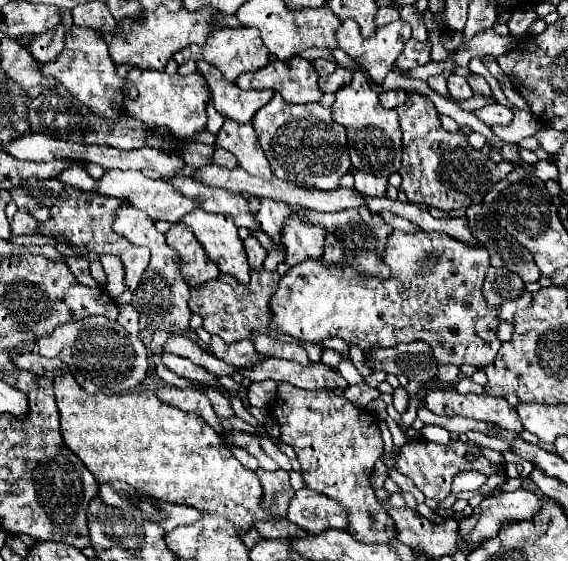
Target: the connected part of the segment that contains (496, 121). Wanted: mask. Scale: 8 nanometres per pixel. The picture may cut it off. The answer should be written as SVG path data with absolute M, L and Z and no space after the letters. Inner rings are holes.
M498 102L488 104L480 110L474 110L474 114L488 126L508 126L512 122L512 112L508 106L502 106Z

